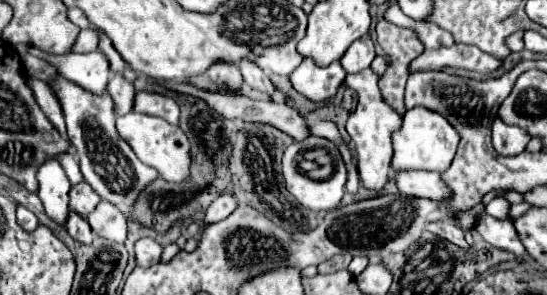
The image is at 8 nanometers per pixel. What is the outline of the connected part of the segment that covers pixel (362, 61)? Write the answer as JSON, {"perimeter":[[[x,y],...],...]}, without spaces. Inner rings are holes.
{"perimeter":[[[364,35],[362,39],[354,41],[354,43],[348,47],[348,51],[346,51],[346,55],[340,59],[340,63],[342,63],[342,67],[344,67],[346,73],[358,73],[358,71],[370,67],[374,55],[376,55],[376,53],[374,53],[374,43],[372,43],[372,39],[370,39],[370,35]]]}

